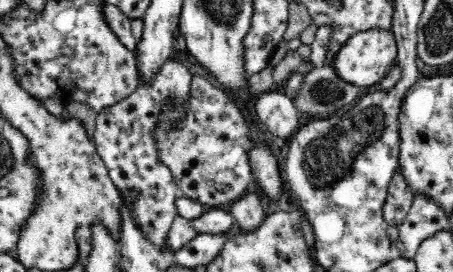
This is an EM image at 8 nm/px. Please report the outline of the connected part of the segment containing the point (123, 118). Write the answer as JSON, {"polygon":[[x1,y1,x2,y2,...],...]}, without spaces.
{"polygon":[[181,55,166,60,150,84,139,84,132,94,126,95,120,102,100,109,96,113,92,134,114,185,118,190,130,190,135,198,136,223,157,246,167,250,170,249,165,236,178,215,175,204,181,191,175,184,171,170,161,163,157,155,153,128,165,98,187,98,190,83,191,73,182,62]]}

